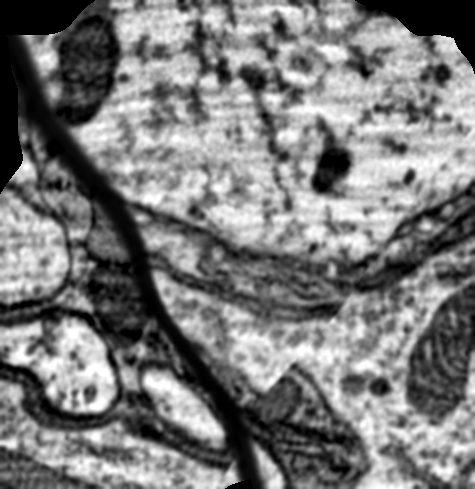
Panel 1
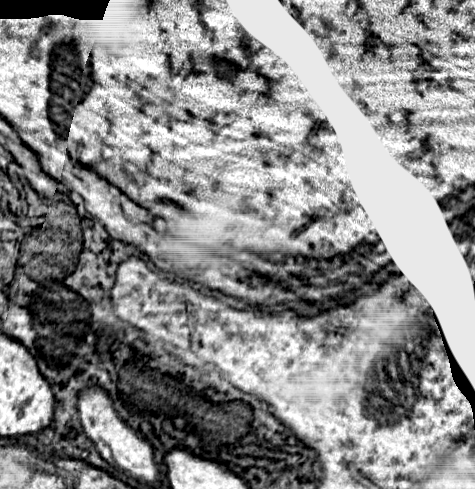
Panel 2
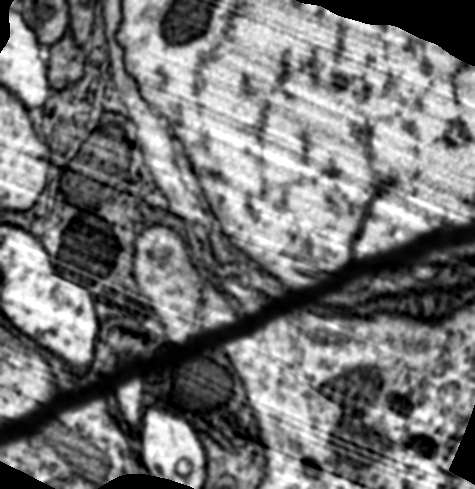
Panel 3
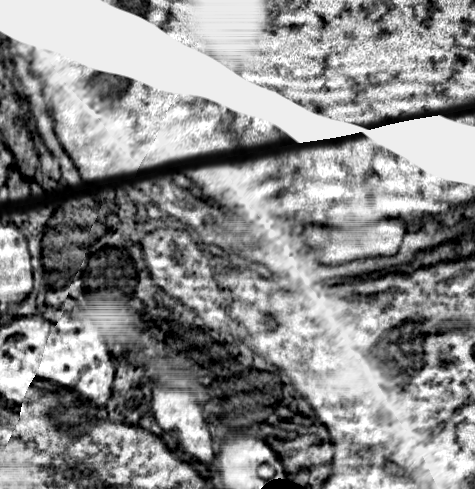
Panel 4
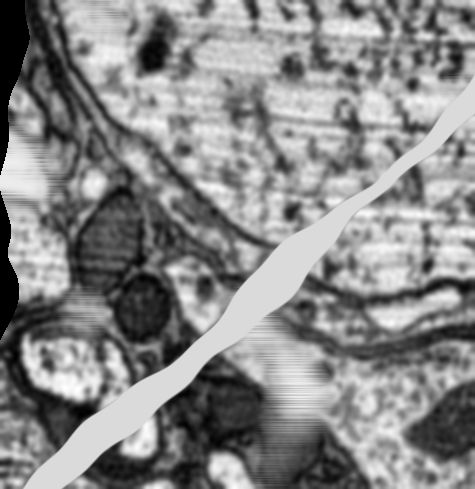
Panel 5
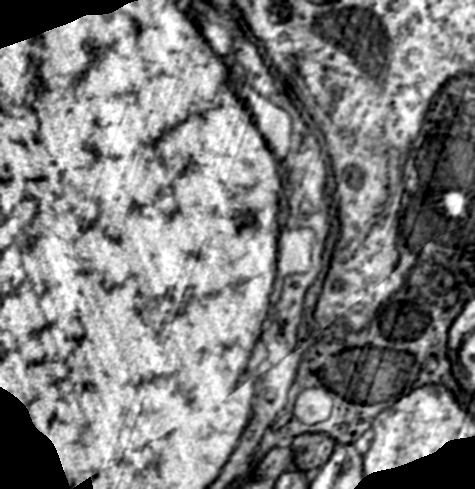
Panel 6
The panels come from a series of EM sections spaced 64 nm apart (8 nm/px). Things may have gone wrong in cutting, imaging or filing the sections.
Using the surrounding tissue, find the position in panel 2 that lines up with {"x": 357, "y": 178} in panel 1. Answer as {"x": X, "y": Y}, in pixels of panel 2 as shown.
{"x": 337, "y": 160}

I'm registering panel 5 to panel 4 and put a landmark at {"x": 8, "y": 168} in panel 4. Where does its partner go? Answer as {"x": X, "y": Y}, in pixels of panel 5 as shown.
{"x": 42, "y": 112}

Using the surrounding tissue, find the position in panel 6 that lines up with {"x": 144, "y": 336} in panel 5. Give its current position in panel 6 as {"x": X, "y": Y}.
{"x": 425, "y": 309}

